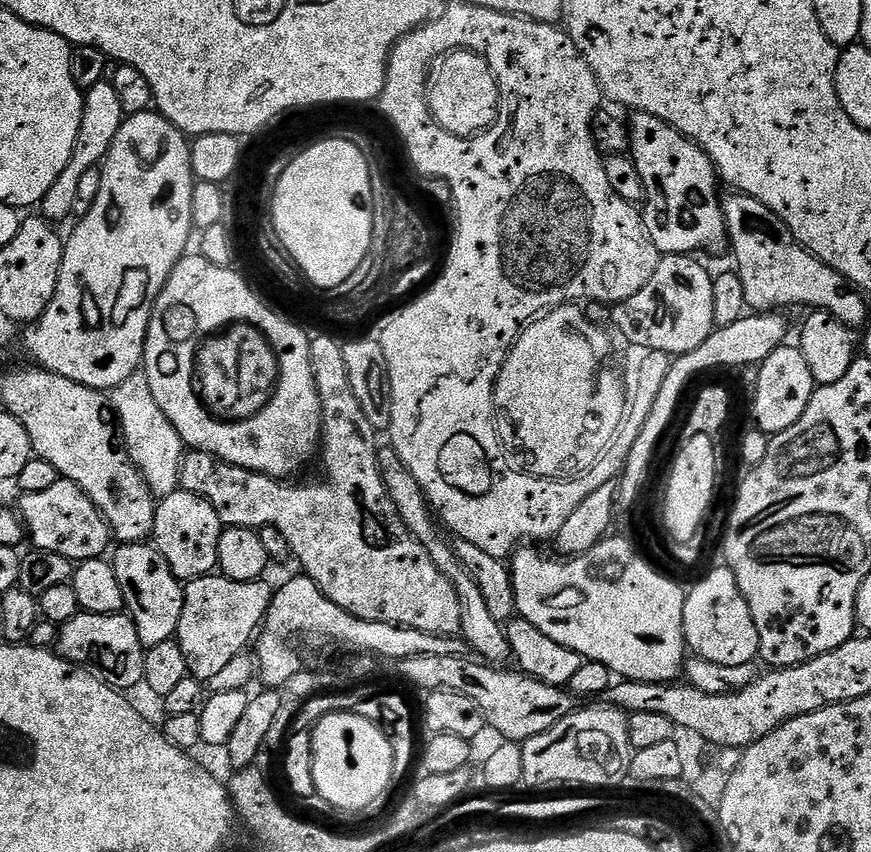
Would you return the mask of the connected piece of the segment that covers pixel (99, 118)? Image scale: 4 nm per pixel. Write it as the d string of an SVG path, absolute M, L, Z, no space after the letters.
M107 79L100 80L98 86L84 92L82 130L78 130L78 142L74 146L70 166L66 166L66 170L62 170L62 174L58 174L58 182L54 182L54 186L50 186L50 190L46 190L43 200L38 205L39 215L46 220L61 222L60 220L66 219L68 215L71 217L75 213L78 185L82 174L86 174L86 170L97 167L98 162L104 161L114 142L114 134L118 134L125 119L122 102L118 99L114 86Z

